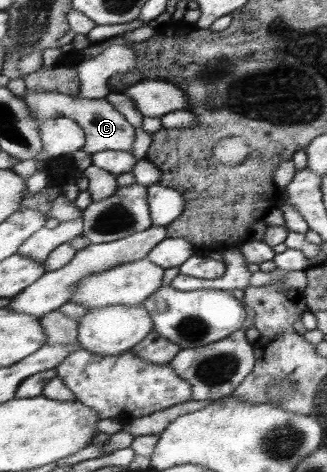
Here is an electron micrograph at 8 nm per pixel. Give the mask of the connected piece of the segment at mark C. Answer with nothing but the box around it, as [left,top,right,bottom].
[24,90,136,154]

